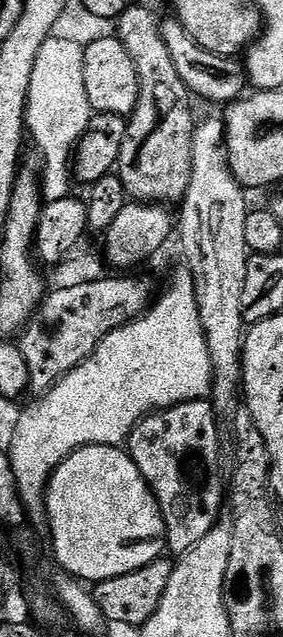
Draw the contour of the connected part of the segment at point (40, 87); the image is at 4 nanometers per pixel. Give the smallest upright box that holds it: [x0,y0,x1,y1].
[27,38,93,201]

